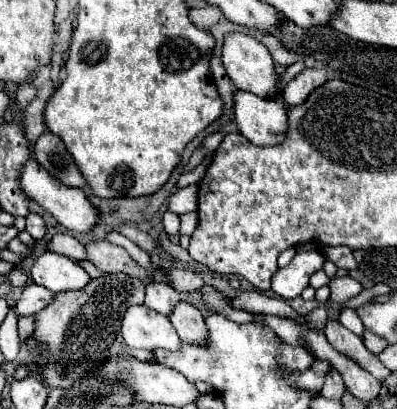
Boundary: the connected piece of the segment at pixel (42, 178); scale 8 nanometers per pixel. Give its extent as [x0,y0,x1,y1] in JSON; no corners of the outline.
[17,157,97,233]

